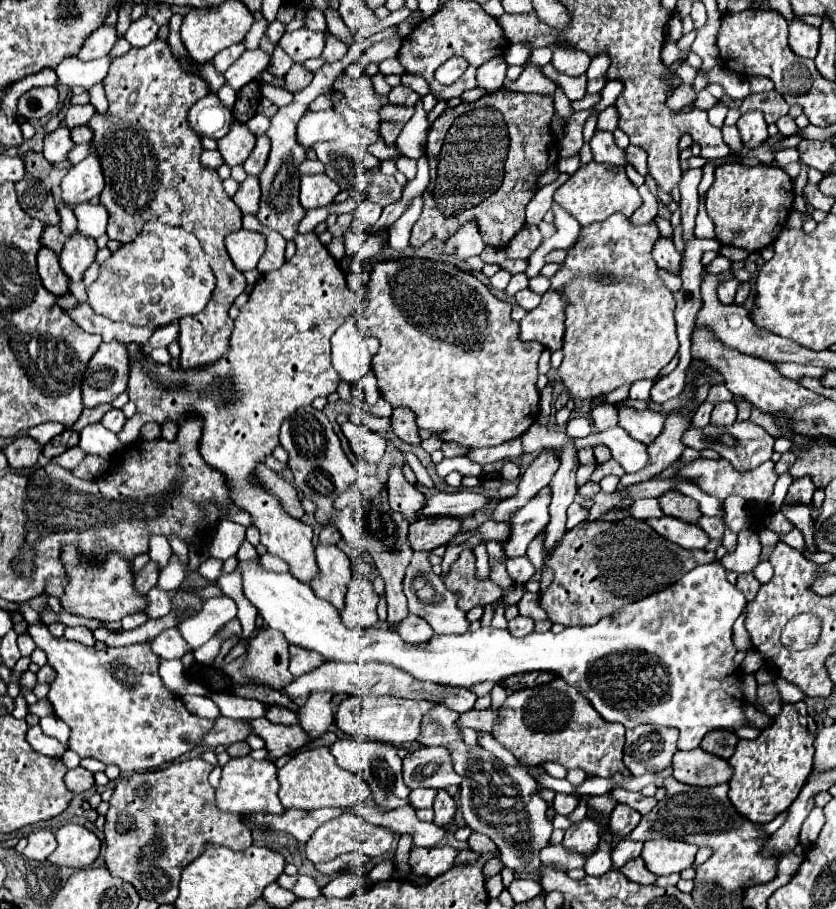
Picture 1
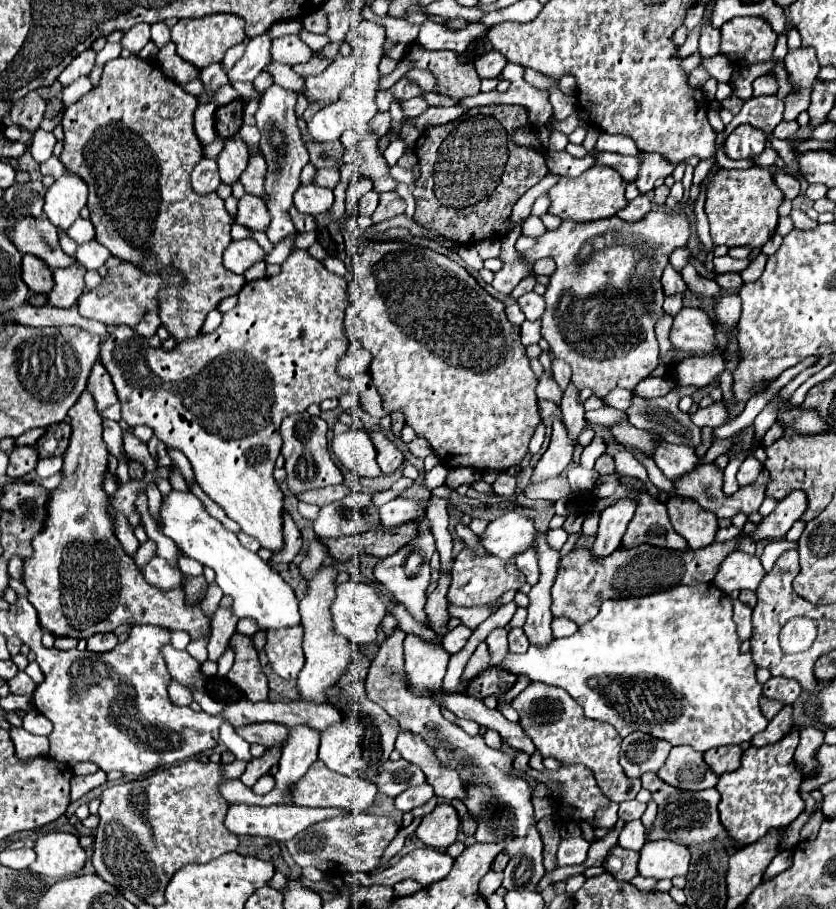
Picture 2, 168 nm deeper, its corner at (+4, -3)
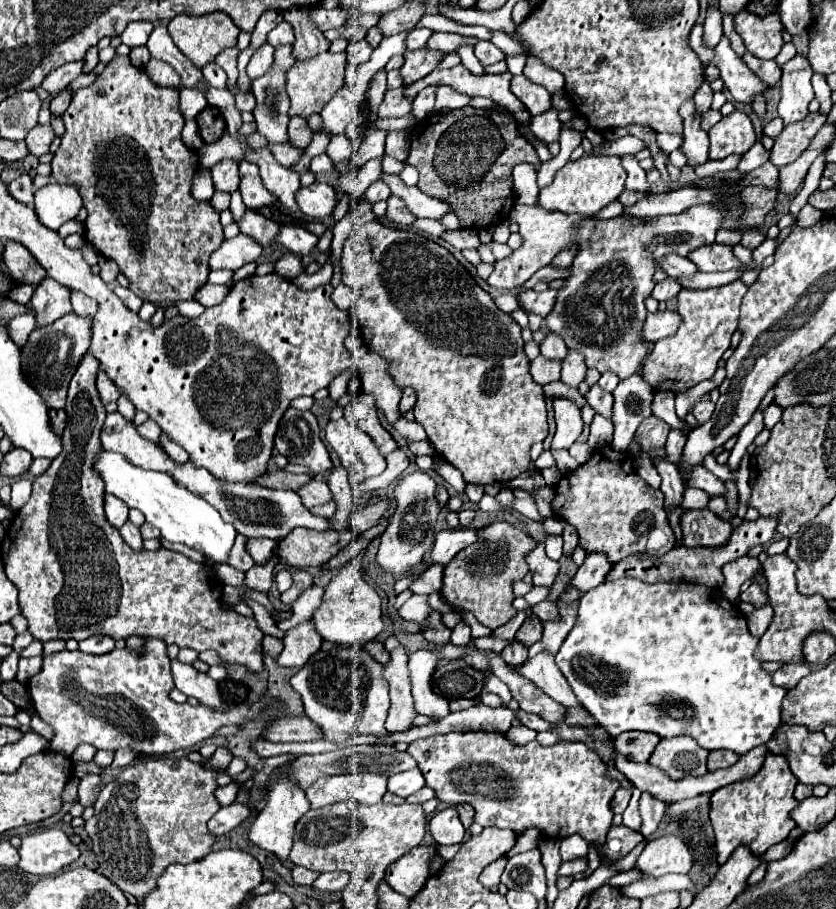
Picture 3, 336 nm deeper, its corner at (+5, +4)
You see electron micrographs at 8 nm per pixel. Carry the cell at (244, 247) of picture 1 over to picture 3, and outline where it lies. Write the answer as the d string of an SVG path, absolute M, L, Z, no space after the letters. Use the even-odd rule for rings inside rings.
M236 235L234 239L222 241L222 245L210 257L210 269L240 269L260 257L262 247L246 235Z

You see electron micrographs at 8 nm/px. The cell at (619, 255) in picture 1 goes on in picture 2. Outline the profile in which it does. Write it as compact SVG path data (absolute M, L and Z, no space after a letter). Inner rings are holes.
M649 212L641 222L625 222L619 216L601 218L597 222L573 222L563 220L557 230L545 232L537 238L531 252L525 252L527 264L505 264L501 272L495 274L491 286L501 294L511 294L521 278L529 274L529 266L537 258L551 256L557 262L555 272L549 276L549 286L545 292L545 312L543 312L543 338L549 342L555 358L567 362L573 370L571 382L577 390L591 388L597 398L607 396L615 388L633 390L637 382L649 376L659 364L659 344L655 336L655 324L665 316L663 310L663 288L661 272L669 264L669 254L673 248L685 246L689 238L689 220L685 214L677 212Z

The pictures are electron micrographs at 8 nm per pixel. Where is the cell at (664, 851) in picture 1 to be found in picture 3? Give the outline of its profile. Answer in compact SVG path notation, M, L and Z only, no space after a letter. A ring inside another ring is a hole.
M662 835L646 843L638 857L638 869L650 877L662 877L666 873L688 873L694 859L682 839L676 835Z

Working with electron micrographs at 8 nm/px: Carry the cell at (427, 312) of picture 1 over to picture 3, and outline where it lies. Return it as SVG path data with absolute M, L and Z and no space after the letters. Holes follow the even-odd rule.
M364 199L354 203L354 229L350 233L350 237L344 243L344 255L342 255L342 267L344 267L344 283L352 287L352 291L358 295L354 301L354 317L358 319L358 323L362 325L362 337L364 343L368 345L368 349L372 349L374 353L382 355L388 363L390 363L390 373L396 381L396 385L400 387L414 387L418 393L418 401L414 405L414 417L416 421L424 427L428 441L434 445L436 453L446 459L450 465L454 465L466 483L474 483L474 485L488 485L488 483L506 483L514 477L518 477L522 471L526 471L532 463L530 459L530 447L534 443L540 443L546 439L548 435L548 423L546 423L546 403L544 403L544 393L542 393L542 385L534 383L528 369L530 369L530 359L524 353L524 341L520 335L520 325L514 323L514 319L510 319L508 313L502 313L496 305L494 299L476 285L476 281L470 277L470 273L456 261L456 257L440 247L434 241L424 239L422 243L414 243L414 241L406 241L406 235L420 235L414 231L404 231L404 229L392 229L392 227L384 227L382 223L376 221L376 215L372 213L372 205Z

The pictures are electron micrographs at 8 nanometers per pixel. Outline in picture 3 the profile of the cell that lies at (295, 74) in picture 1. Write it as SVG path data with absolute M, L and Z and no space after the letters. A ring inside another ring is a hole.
M290 7L284 11L284 21L288 21L294 29L294 55L298 61L310 59L312 55L324 53L330 47L330 41L322 35L322 31L312 23L308 7Z

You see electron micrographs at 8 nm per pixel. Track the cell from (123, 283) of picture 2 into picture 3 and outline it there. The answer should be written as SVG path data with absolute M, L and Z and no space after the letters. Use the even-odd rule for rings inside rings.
M72 291L70 301L72 301L72 311L76 311L76 315L88 315L88 317L92 317L96 313L96 301L86 297L86 295L80 295L80 293Z

